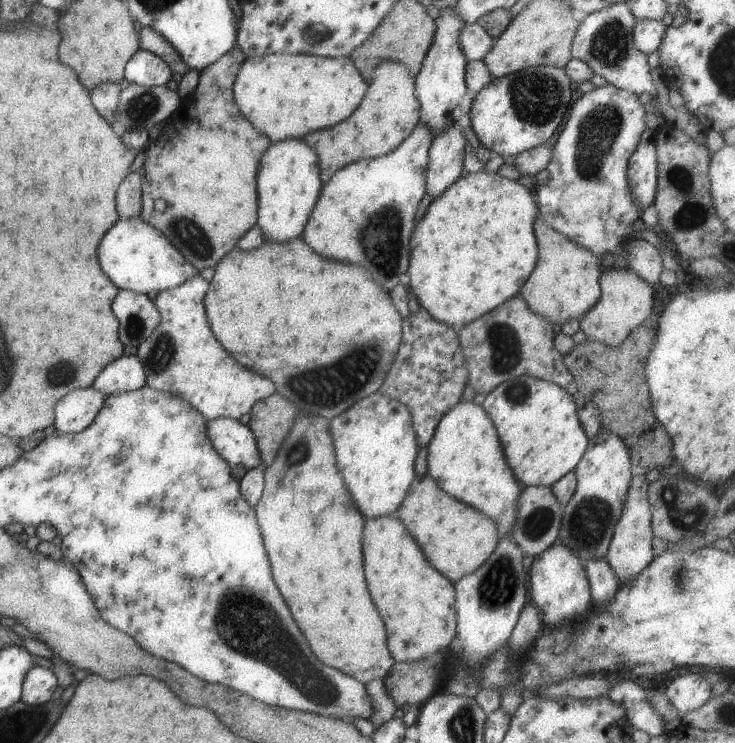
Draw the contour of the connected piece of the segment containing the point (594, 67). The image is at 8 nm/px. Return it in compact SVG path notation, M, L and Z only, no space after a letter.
M613 3L588 15L578 16L579 22L570 44L570 53L585 61L593 74L599 74L615 88L632 93L648 92L655 95L655 84L647 65L646 55L634 47L632 28L636 18L625 3Z

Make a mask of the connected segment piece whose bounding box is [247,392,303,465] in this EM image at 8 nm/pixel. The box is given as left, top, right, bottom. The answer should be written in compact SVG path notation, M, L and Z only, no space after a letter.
M275 392L251 405L247 426L252 430L261 463L268 465L275 458L285 433L299 413L303 412L296 404Z

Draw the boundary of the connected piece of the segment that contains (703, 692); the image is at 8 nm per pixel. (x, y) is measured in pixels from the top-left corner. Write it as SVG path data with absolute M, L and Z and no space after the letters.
M687 673L673 678L663 691L668 703L682 715L711 697L710 688L711 685L699 673Z

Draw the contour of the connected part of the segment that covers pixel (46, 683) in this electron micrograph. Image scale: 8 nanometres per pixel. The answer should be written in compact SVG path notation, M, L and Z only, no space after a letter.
M34 665L27 670L22 682L20 700L26 705L37 706L51 700L51 694L58 685L51 668Z

